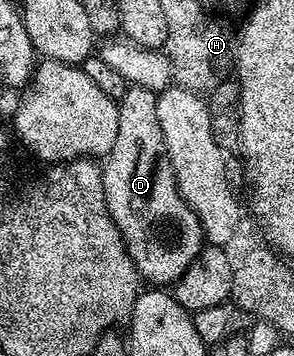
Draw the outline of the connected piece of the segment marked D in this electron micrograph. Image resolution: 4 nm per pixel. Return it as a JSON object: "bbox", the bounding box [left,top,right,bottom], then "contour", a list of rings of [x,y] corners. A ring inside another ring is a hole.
{"bbox":[102,86,204,285],"contour":[[[127,86],[122,98],[117,100],[118,128],[112,149],[104,156],[102,184],[106,194],[106,204],[112,221],[120,229],[134,267],[143,280],[150,285],[173,285],[188,269],[204,246],[204,232],[194,210],[178,191],[178,179],[174,176],[174,164],[166,154],[166,138],[160,129],[160,117],[156,117],[158,95],[143,87]]]}

